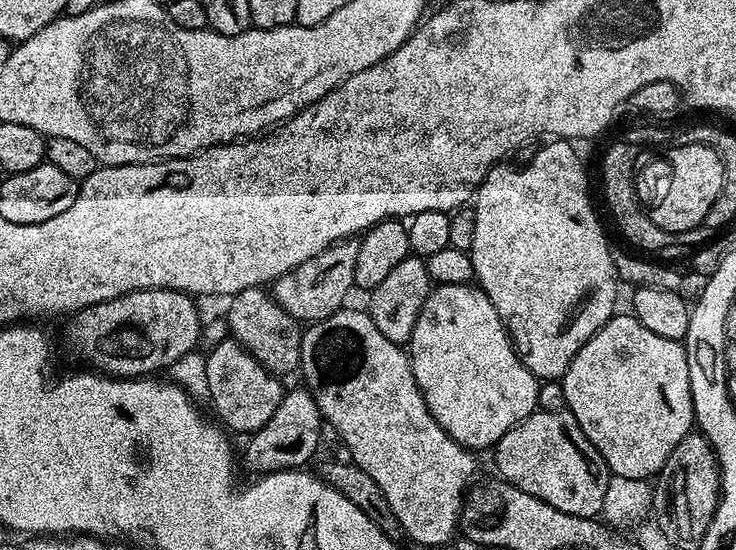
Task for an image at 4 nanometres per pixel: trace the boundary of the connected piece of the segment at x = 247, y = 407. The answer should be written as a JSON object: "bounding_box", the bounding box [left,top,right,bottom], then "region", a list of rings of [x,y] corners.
{"bounding_box":[204,338,286,433],"region":[[[225,338],[213,346],[204,356],[206,362],[207,399],[212,400],[212,408],[217,412],[219,423],[229,433],[257,432],[270,418],[274,418],[274,410],[278,410],[278,402],[282,402],[286,388],[281,377],[274,375],[266,366],[262,366],[237,340]]]}

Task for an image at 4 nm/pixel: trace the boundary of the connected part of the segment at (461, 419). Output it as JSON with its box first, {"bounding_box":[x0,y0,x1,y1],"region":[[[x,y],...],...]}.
{"bounding_box":[410,284,540,450],"region":[[[441,284],[433,287],[422,306],[422,314],[418,314],[418,322],[414,326],[414,334],[410,341],[410,359],[412,361],[412,373],[422,390],[422,398],[430,410],[430,414],[434,414],[438,426],[442,426],[442,430],[446,430],[446,434],[450,434],[450,438],[454,438],[454,442],[458,442],[464,448],[473,450],[491,449],[500,441],[502,434],[506,434],[506,430],[510,430],[518,422],[525,420],[529,414],[537,411],[536,399],[538,398],[540,384],[534,373],[520,361],[516,349],[512,347],[512,342],[508,338],[508,331],[505,330],[504,323],[498,318],[498,310],[494,310],[490,298],[478,286],[472,284]]]}

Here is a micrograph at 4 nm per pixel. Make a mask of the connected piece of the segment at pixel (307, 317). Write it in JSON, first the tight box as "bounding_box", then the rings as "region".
{"bounding_box":[271,239,359,322],"region":[[[359,239],[339,240],[331,248],[322,250],[322,254],[314,254],[314,258],[306,258],[302,266],[294,266],[292,272],[279,276],[271,285],[272,297],[296,320],[315,322],[330,318],[330,314],[345,307],[348,291],[354,288],[354,265],[358,258]]]}

